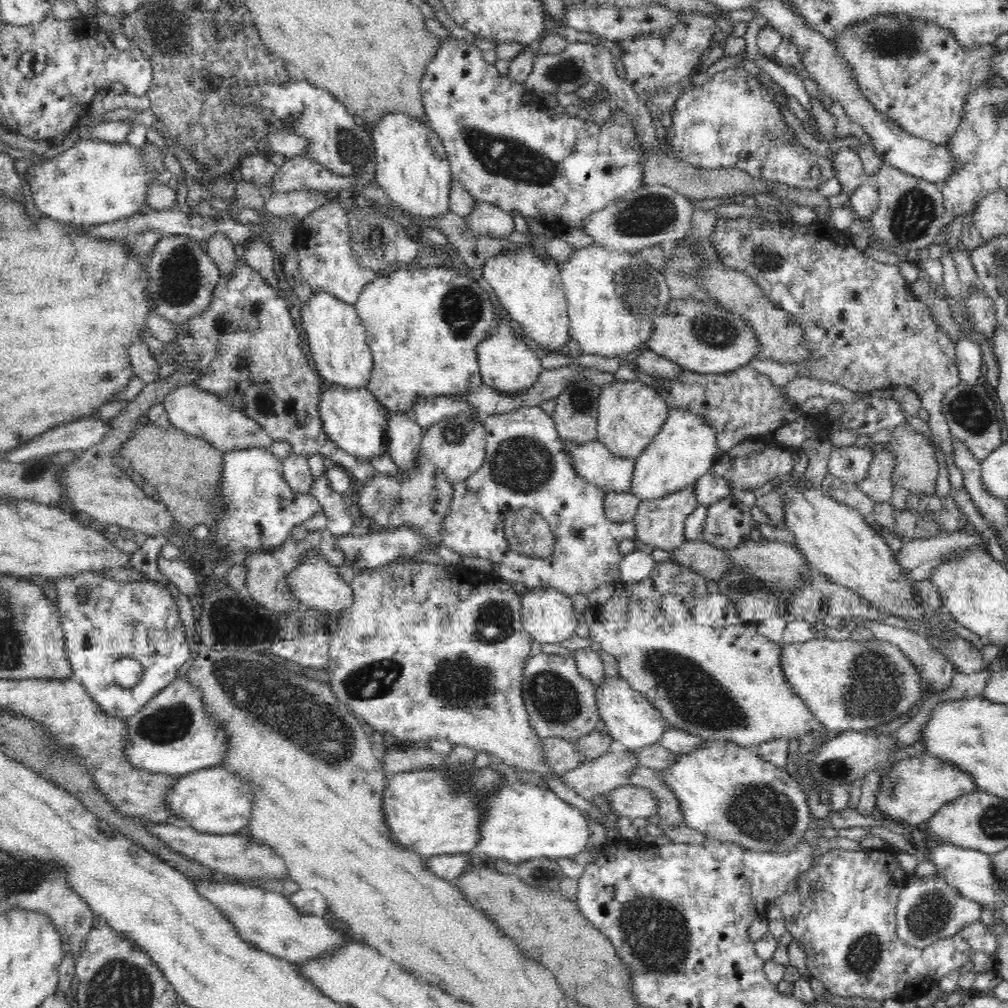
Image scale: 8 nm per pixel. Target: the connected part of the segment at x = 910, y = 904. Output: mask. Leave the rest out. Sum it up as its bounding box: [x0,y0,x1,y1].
[897,874,983,948]

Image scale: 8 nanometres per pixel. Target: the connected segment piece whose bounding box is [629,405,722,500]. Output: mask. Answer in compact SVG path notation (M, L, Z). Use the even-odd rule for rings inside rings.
M684 405L672 407L655 440L636 458L634 484L629 492L644 500L680 490L710 472L721 452L716 427L712 427L700 411L692 411Z

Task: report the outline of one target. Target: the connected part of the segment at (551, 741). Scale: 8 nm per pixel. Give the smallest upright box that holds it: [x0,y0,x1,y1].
[544,737,586,776]

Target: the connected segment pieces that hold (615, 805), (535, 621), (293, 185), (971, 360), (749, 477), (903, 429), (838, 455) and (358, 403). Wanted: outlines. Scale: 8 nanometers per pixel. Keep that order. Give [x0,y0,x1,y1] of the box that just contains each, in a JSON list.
[[607,786,658,820],[522,588,578,646],[273,155,357,193],[955,336,983,385],[728,446,792,490],[886,421,940,496],[827,446,874,487],[320,387,389,464]]

